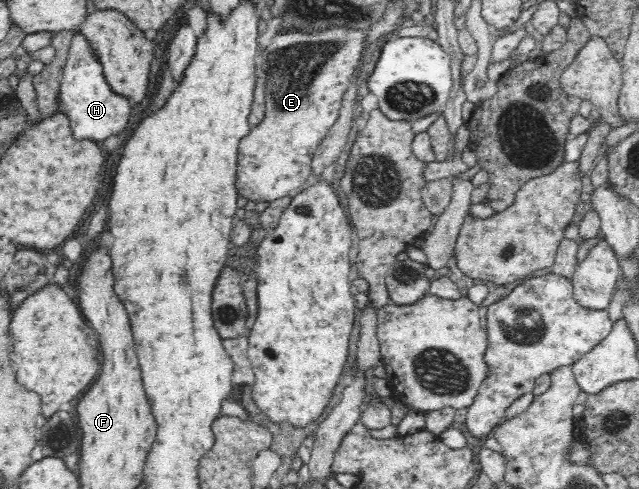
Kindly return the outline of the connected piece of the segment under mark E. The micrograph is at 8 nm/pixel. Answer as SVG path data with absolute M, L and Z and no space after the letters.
M346 26L317 31L293 28L271 40L261 54L261 68L267 74L263 80L265 120L239 144L237 191L241 196L271 203L310 183L312 158L339 118L365 44L366 30Z

